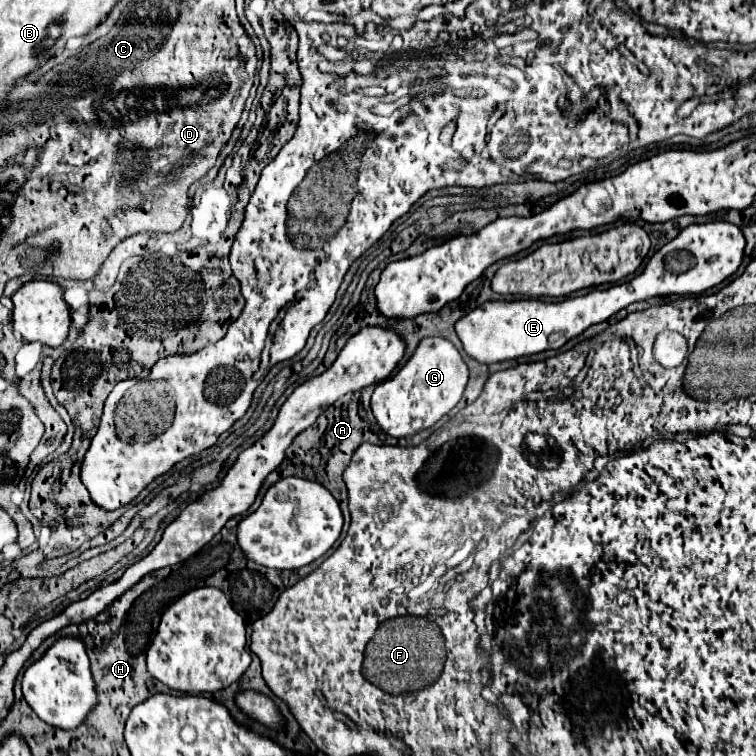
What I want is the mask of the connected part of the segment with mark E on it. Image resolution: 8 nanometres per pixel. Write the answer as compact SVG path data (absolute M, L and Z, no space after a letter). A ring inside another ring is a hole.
M702 223L688 225L676 239L660 247L644 271L634 279L612 285L608 289L596 289L588 295L568 297L560 303L546 303L538 299L522 301L488 301L462 319L456 321L456 335L462 341L464 351L478 363L500 363L526 355L536 355L548 349L560 349L570 339L578 337L588 327L606 321L616 311L636 301L646 301L656 295L696 295L728 279L742 263L744 235L732 223Z

